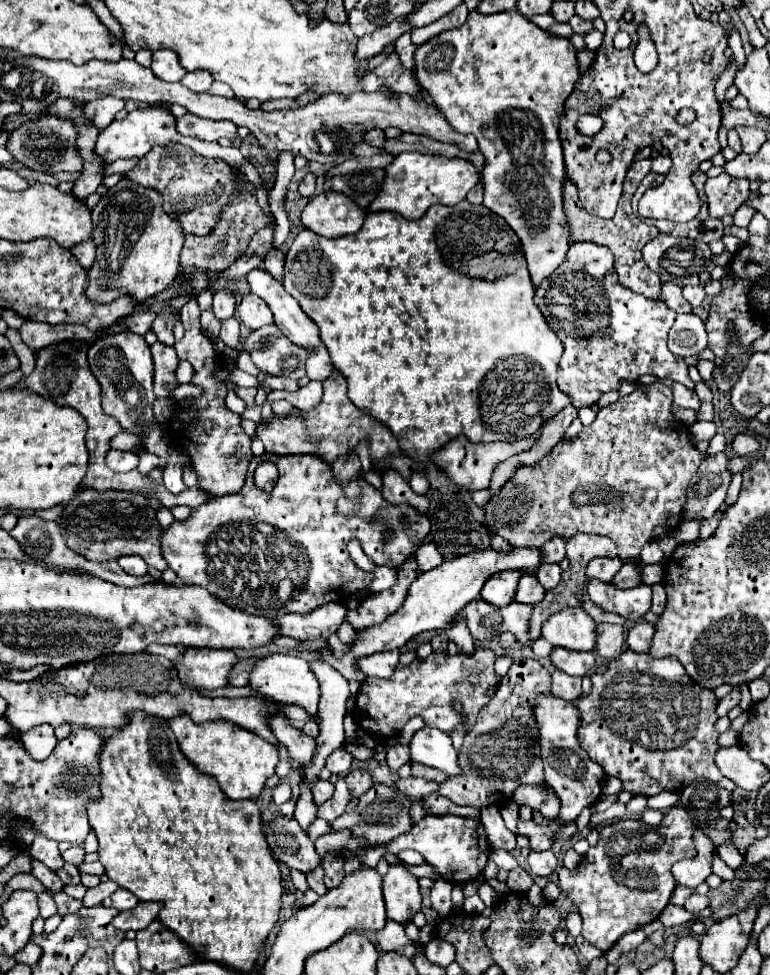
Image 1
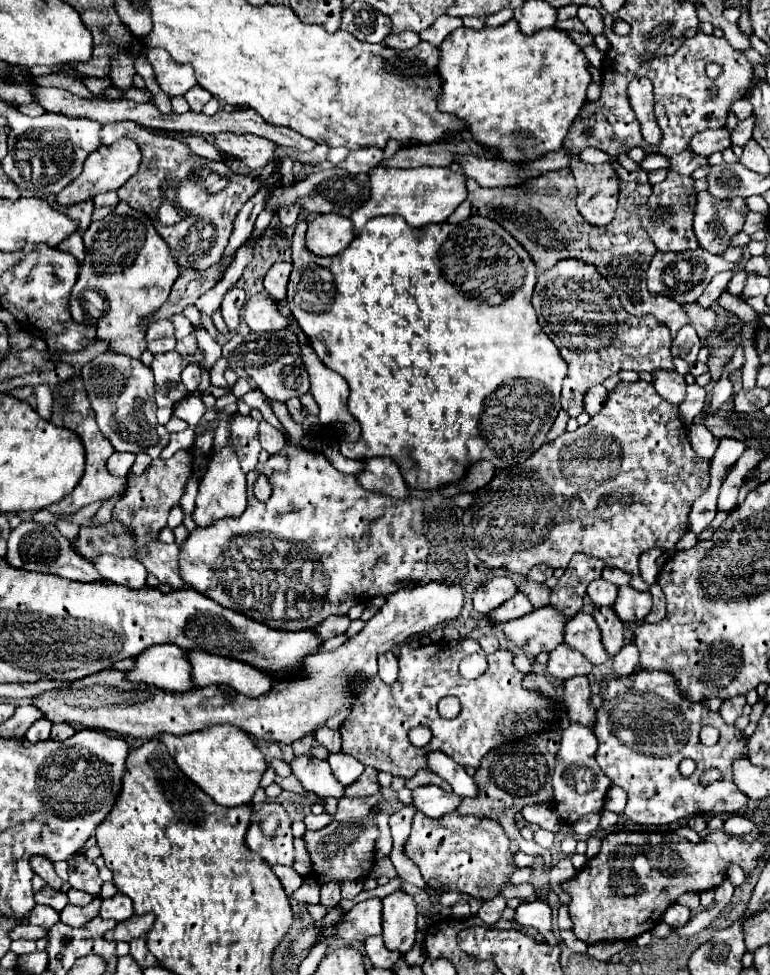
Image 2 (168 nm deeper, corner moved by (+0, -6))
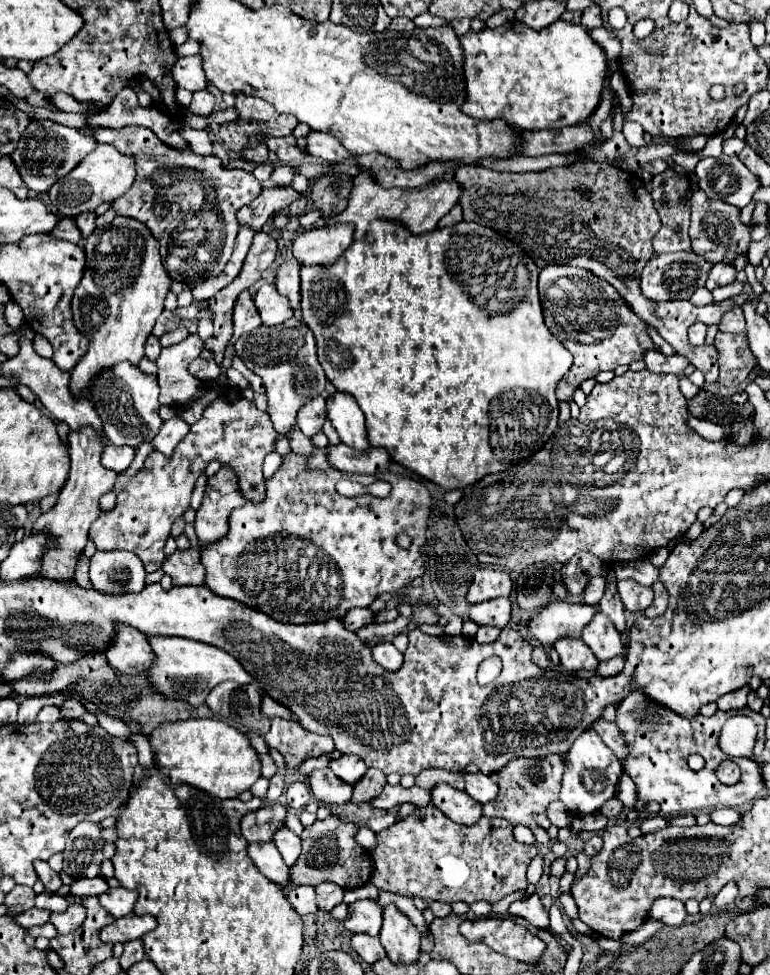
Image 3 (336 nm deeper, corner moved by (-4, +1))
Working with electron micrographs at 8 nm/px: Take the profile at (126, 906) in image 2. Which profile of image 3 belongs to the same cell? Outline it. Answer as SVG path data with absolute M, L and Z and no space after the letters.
M115 887L99 895L99 903L103 905L103 909L111 913L115 919L131 913L135 901L137 901L137 891L129 891L123 887Z

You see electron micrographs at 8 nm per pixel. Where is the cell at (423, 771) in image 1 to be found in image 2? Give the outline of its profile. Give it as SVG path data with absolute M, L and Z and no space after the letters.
M419 770L413 778L409 778L409 780L407 780L407 784L405 784L405 786L413 790L413 788L417 788L417 786L425 786L425 784L435 784L435 786L439 786L439 788L447 790L447 792L451 790L451 786L449 786L443 778L439 778L437 774L433 774L431 770Z

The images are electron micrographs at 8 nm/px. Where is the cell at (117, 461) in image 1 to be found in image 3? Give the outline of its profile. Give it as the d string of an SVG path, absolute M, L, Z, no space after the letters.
M107 445L103 449L103 455L101 455L101 465L105 465L105 469L111 469L115 473L121 473L121 471L125 471L131 465L133 455L135 455L135 449L133 447Z

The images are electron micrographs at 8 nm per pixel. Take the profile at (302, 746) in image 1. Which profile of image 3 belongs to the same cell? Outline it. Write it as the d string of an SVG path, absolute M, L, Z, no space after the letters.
M327 769L315 771L309 777L309 783L311 783L313 795L321 803L343 805L343 803L349 803L353 795L353 787L349 783L341 783L341 779L337 779L337 775L333 775L333 771L327 771Z

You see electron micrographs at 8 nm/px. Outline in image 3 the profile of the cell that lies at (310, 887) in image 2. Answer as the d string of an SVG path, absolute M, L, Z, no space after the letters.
M297 887L297 889L293 889L287 901L291 903L291 907L293 907L299 915L309 915L309 913L315 913L315 911L317 911L313 887Z

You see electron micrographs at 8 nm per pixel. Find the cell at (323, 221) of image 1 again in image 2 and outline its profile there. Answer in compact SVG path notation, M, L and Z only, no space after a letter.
M321 214L307 228L307 248L317 256L335 256L353 240L353 224L339 214Z

